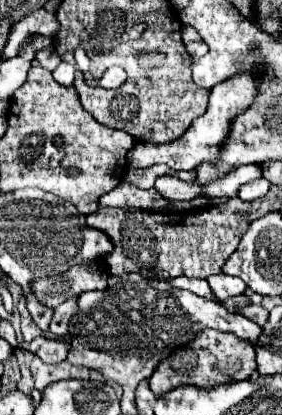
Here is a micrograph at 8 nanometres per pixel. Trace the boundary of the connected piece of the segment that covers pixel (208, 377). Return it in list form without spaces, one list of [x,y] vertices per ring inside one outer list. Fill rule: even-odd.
[[[203,328],[201,332],[197,332],[195,340],[181,346],[179,350],[175,350],[171,356],[167,356],[165,360],[161,360],[155,366],[155,370],[149,378],[149,384],[151,384],[153,394],[161,396],[181,384],[213,388],[219,382],[227,384],[233,380],[247,380],[253,372],[255,372],[255,348],[251,342],[241,340],[229,332]]]

